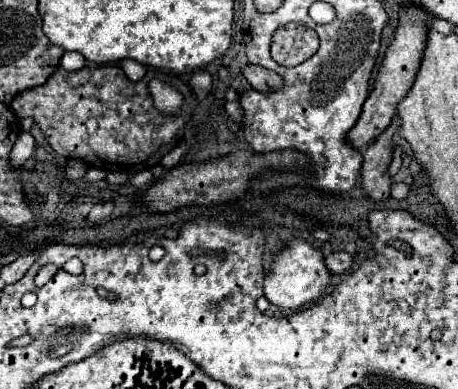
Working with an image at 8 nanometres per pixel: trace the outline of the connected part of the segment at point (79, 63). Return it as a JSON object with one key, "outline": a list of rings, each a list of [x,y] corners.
{"outline":[[[65,53],[63,57],[61,57],[61,67],[65,69],[65,71],[79,71],[79,69],[83,69],[87,65],[87,61],[83,59],[83,55],[79,55],[79,53]]]}

